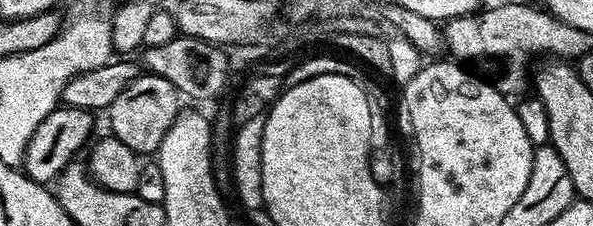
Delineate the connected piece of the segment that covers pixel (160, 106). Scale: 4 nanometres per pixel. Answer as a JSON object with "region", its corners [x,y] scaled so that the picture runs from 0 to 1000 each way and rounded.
{"region":[[[238,327],[199,416],[199,434],[192,434],[189,465],[179,487],[182,549],[189,562],[184,566],[187,597],[212,628],[212,646],[219,646],[219,664],[233,681],[268,677],[273,611],[280,611],[280,584],[287,575],[287,558],[293,558],[307,491],[304,442],[307,447],[305,412],[298,407],[293,381],[287,381],[280,345]]]}

